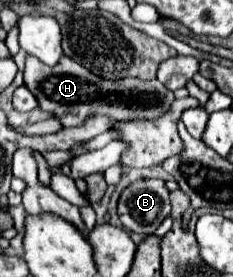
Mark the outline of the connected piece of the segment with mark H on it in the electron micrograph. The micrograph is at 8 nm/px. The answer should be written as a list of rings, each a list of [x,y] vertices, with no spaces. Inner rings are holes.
[[[27,55],[25,59],[25,73],[23,73],[23,85],[35,95],[39,107],[47,113],[53,113],[63,127],[75,127],[81,125],[89,111],[99,111],[105,115],[111,115],[115,121],[127,121],[127,119],[149,119],[159,117],[169,111],[169,105],[173,103],[173,91],[165,89],[157,79],[153,81],[141,81],[141,79],[121,79],[121,81],[107,81],[93,73],[89,73],[83,65],[71,61],[69,57],[61,57],[59,65],[43,65],[33,55]]]

